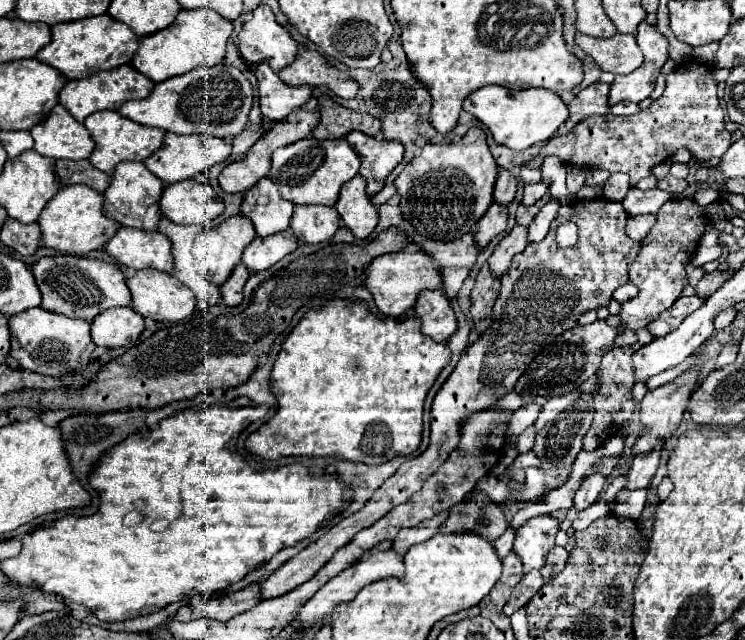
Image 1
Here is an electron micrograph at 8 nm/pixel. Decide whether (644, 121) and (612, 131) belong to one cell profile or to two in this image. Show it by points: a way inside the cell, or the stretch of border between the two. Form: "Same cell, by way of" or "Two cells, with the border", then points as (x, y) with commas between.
Same cell, by way of (628, 126)

